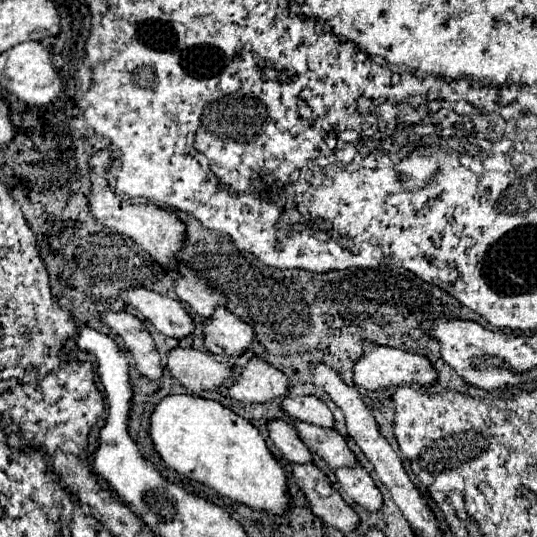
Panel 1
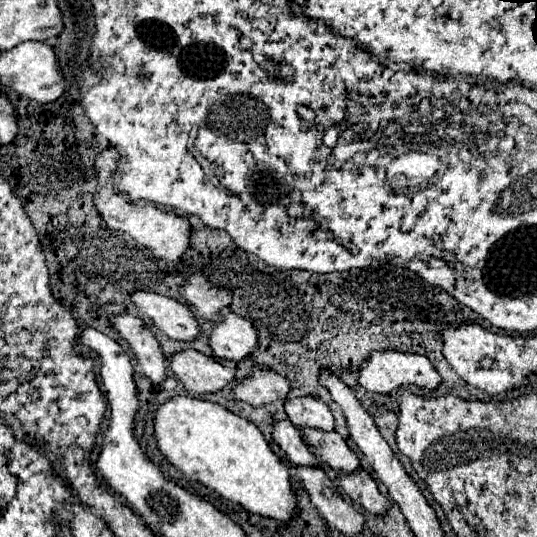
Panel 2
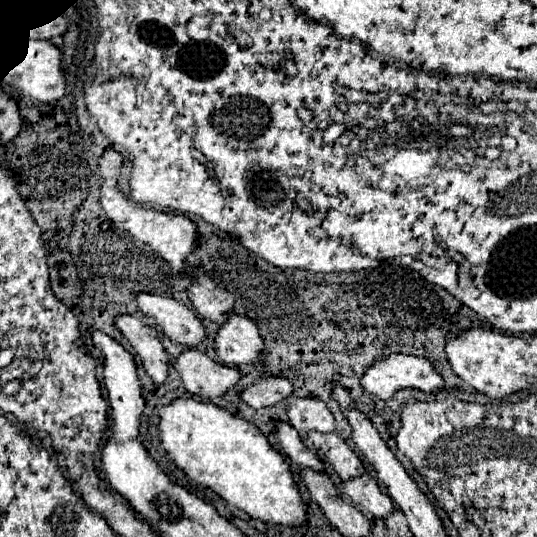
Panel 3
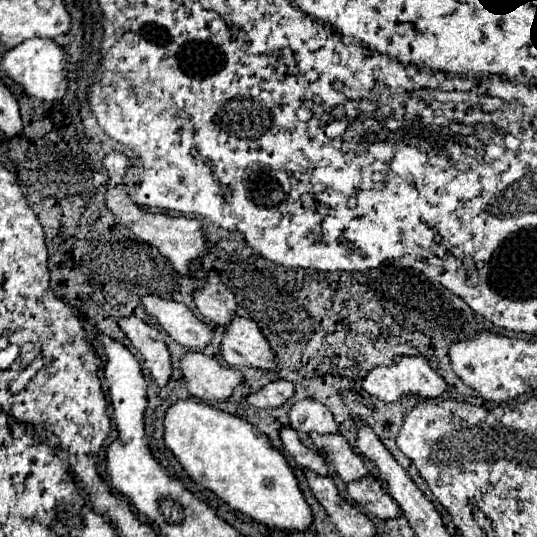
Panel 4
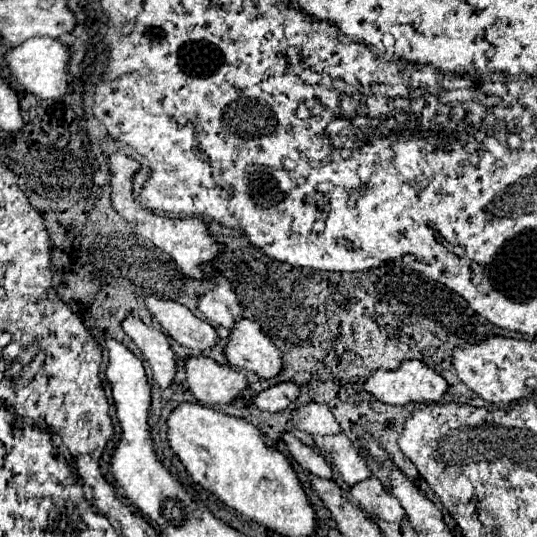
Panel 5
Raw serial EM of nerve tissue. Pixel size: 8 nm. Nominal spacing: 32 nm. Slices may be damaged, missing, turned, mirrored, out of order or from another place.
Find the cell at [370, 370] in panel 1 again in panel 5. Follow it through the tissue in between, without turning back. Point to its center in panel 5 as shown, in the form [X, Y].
[413, 381]

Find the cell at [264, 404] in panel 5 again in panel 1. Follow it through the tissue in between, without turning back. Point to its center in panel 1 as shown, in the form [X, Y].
[259, 382]

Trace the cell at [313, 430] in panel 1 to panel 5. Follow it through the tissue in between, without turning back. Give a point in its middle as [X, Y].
[349, 462]

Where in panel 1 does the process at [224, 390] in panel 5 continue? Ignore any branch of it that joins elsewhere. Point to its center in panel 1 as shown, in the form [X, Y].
[198, 371]

